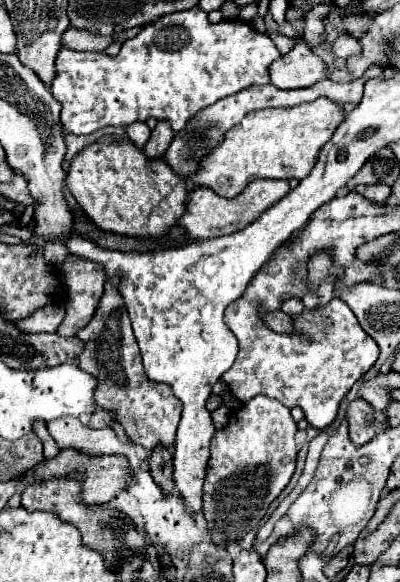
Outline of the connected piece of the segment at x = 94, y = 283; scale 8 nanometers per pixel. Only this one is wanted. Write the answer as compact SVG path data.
M67 255L61 265L65 293L67 293L67 315L57 329L61 337L73 337L83 329L103 295L105 271L101 263L81 259L77 255Z

